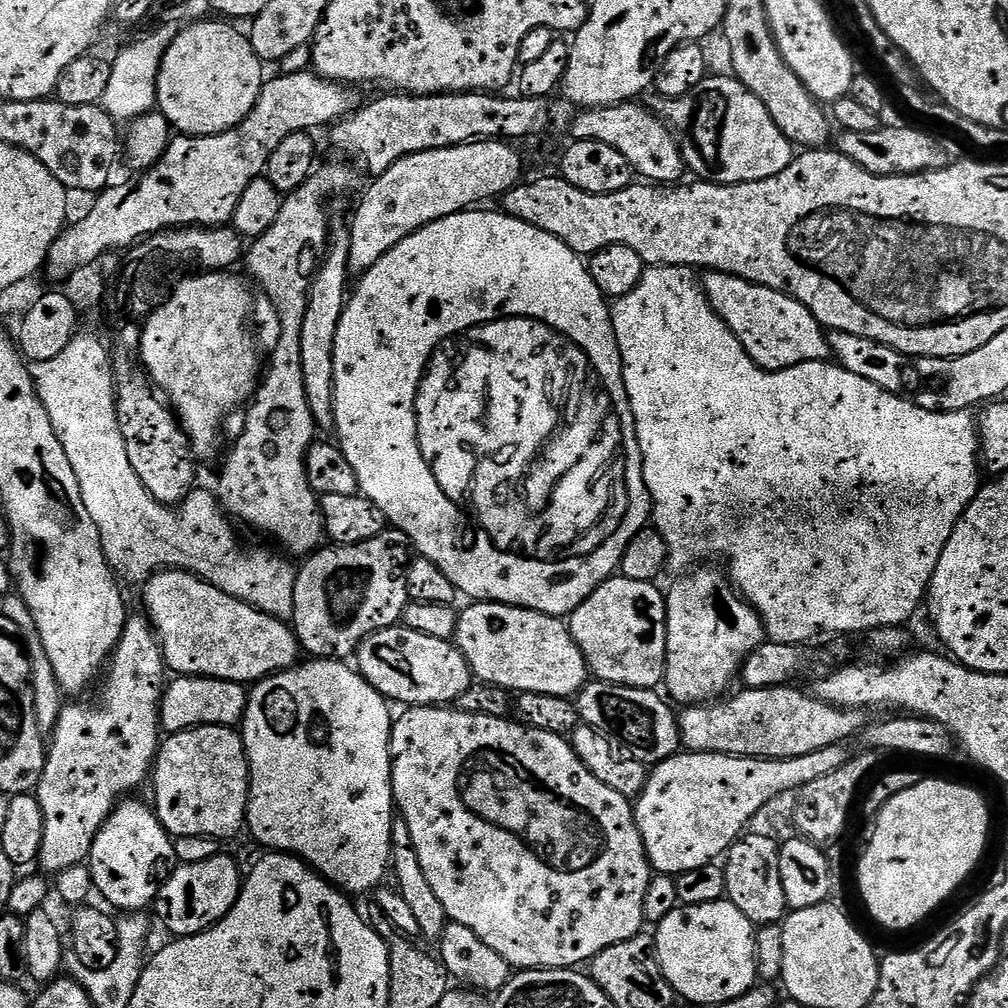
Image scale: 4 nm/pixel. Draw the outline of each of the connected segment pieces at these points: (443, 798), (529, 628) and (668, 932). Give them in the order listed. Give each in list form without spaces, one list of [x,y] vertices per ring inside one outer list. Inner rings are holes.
[[[421,704],[419,706],[405,707],[401,712],[404,713],[402,713],[401,716],[399,713],[399,715],[395,717],[392,725],[392,798],[399,815],[406,822],[411,832],[412,845],[418,854],[418,860],[422,862],[422,870],[427,876],[427,881],[432,885],[434,894],[438,894],[438,902],[442,902],[442,906],[446,910],[446,914],[451,923],[466,926],[466,930],[474,930],[474,934],[478,934],[478,938],[482,938],[482,942],[486,942],[486,946],[490,946],[490,950],[498,950],[498,954],[502,954],[502,958],[506,958],[506,962],[511,964],[513,969],[516,970],[531,970],[533,968],[576,968],[577,966],[584,966],[592,961],[595,956],[602,954],[602,950],[606,950],[618,942],[626,942],[630,938],[639,936],[645,931],[644,903],[646,902],[646,890],[654,875],[654,869],[652,865],[648,863],[648,855],[644,849],[644,840],[641,838],[640,831],[636,825],[633,801],[627,796],[618,794],[618,790],[610,790],[610,786],[606,786],[606,782],[598,782],[598,778],[594,778],[592,771],[584,765],[582,758],[578,758],[578,754],[572,749],[571,743],[569,743],[561,733],[529,728],[527,724],[517,722],[512,718],[461,712],[459,707],[456,706]]]
[[[472,602],[468,609],[460,612],[455,645],[472,667],[473,677],[485,684],[497,684],[513,694],[533,692],[534,694],[554,694],[575,697],[590,680],[590,669],[574,642],[567,623],[563,619],[547,616],[529,608],[519,608],[513,604]]]
[[[727,898],[709,904],[686,904],[655,925],[658,962],[683,999],[685,996],[692,1004],[719,1006],[757,987],[756,933],[752,921]]]

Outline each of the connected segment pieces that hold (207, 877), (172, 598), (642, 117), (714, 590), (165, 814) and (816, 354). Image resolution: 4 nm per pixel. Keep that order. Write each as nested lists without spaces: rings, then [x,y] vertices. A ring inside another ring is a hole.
[[[227,854],[206,858],[206,862],[180,864],[159,885],[154,909],[173,937],[197,936],[224,918],[240,896],[241,887],[242,872],[240,876],[239,866]]]
[[[157,570],[147,577],[144,586],[144,604],[152,611],[151,619],[158,629],[164,649],[164,663],[169,669],[173,668],[173,673],[181,676],[209,676],[215,680],[251,686],[257,680],[273,676],[275,672],[286,671],[301,659],[302,647],[291,623],[251,608],[246,602],[207,584],[191,572]]]
[[[629,102],[577,111],[577,116],[568,124],[569,137],[572,140],[606,142],[606,146],[614,146],[614,150],[618,150],[630,162],[637,177],[660,186],[675,185],[679,181],[676,179],[686,172],[681,145],[655,112],[647,107],[639,108],[638,105],[639,103]]]
[[[700,566],[695,570],[689,571],[687,574],[681,575],[680,580],[672,589],[667,589],[666,599],[668,601],[668,657],[666,658],[666,666],[664,667],[663,683],[668,684],[667,695],[671,697],[677,705],[687,706],[689,704],[703,704],[711,702],[717,698],[723,697],[729,691],[728,688],[732,684],[732,679],[741,675],[746,658],[750,653],[756,649],[760,644],[765,643],[766,633],[764,631],[764,622],[756,612],[756,609],[740,595],[739,591],[734,587],[731,579],[723,571],[719,572],[718,569],[712,568],[716,566]]]
[[[201,724],[199,728],[188,728],[184,732],[171,733],[171,735],[161,743],[160,750],[156,754],[154,771],[150,776],[150,785],[152,784],[153,790],[156,791],[156,804],[154,803],[154,811],[157,818],[162,822],[162,826],[167,830],[169,836],[173,838],[178,836],[215,836],[217,838],[225,838],[224,836],[234,835],[239,828],[243,829],[248,815],[249,783],[248,755],[246,754],[243,735],[241,735],[235,727],[223,728],[221,724]]]
[[[709,271],[702,280],[704,293],[715,310],[742,342],[755,364],[777,372],[811,360],[827,361],[833,355],[828,332],[820,319],[786,292],[752,284],[740,276]]]

